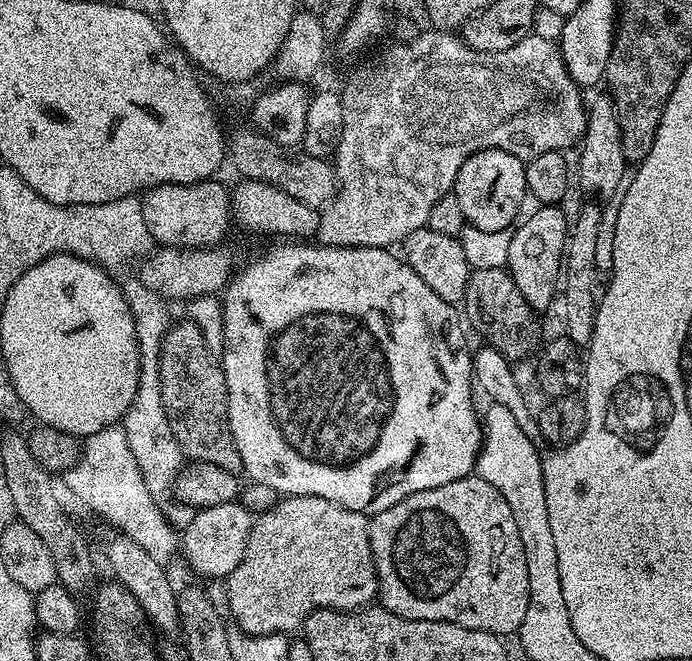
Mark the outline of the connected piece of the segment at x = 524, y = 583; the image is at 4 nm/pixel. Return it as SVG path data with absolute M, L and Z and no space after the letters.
M475 474L463 476L454 482L446 482L446 486L434 486L434 490L422 490L418 494L410 494L402 498L394 506L375 513L369 519L370 550L374 554L376 577L380 583L379 603L387 612L398 614L411 620L433 620L434 622L450 622L470 630L486 630L501 638L519 633L522 618L526 618L526 606L530 606L530 574L526 574L526 554L522 550L522 538L518 538L518 526L514 522L514 514L510 510L510 502L490 486L482 477Z

